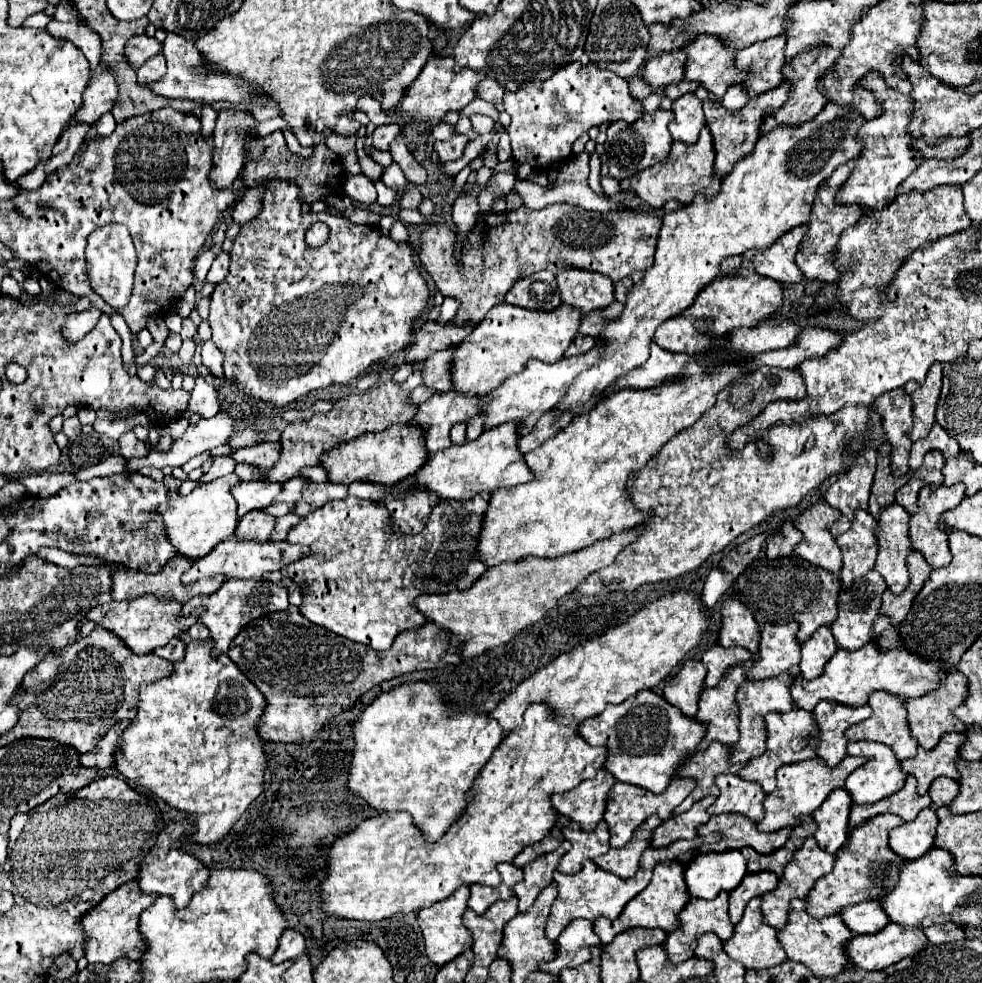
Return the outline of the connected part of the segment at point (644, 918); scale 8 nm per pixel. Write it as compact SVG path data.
M666 860L662 864L658 864L654 868L654 876L650 880L650 884L646 886L646 892L640 892L634 900L630 900L630 904L626 904L626 908L622 910L622 914L610 922L606 918L598 918L594 922L594 932L600 936L602 944L610 944L610 940L628 930L628 928L662 928L666 934L672 930L678 930L678 916L680 910L690 902L690 892L686 892L686 880L684 880L684 864L678 860Z

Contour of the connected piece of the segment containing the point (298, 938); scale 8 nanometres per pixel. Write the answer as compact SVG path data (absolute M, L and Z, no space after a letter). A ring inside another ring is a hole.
M286 930L280 938L280 944L278 944L278 950L276 954L270 958L274 964L282 964L286 960L294 960L298 958L302 952L306 950L306 940L302 936L300 930Z

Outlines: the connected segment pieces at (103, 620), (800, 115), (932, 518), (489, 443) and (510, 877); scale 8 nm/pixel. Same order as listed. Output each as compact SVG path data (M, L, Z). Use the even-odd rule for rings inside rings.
M140 596L134 600L114 600L100 604L86 614L85 620L94 620L98 626L104 626L106 630L118 634L132 652L148 654L160 646L166 646L172 638L176 638L182 632L182 626L178 624L178 620L182 618L180 612L182 604L174 602L174 598L162 600L158 596Z
M810 48L810 52L802 52L802 56L796 56L792 60L792 66L790 68L784 68L782 74L786 76L786 80L792 84L792 92L790 92L790 98L788 102L774 114L768 114L766 120L764 120L764 126L762 126L762 134L770 132L772 128L776 128L778 124L802 124L802 122L808 122L812 120L826 104L828 104L828 98L824 92L818 90L818 84L822 80L822 76L826 72L830 72L830 68L834 68L838 56L842 54L842 50L832 50L832 48Z
M954 484L954 486L924 486L920 490L920 496L918 496L918 512L912 516L910 520L910 538L912 538L912 544L914 544L914 550L920 550L924 556L926 556L926 562L932 566L932 568L942 568L946 564L950 564L950 548L946 544L946 536L948 532L940 528L940 516L942 512L958 506L964 498L964 492L966 492L966 486L964 484Z
M506 422L490 428L464 446L450 446L442 452L430 454L428 462L414 476L404 480L402 486L424 486L434 490L442 500L468 500L480 492L492 494L498 488L512 488L530 482L530 468L526 468L524 454L518 450L520 438L520 424Z
M498 864L500 876L502 876L502 884L506 884L508 888L512 888L514 884L518 884L522 880L522 870L516 868L514 864Z

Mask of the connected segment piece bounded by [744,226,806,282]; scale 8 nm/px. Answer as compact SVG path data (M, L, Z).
M798 226L786 234L782 234L770 248L762 252L746 252L744 256L752 260L756 272L760 276L778 280L778 282L800 282L804 280L802 272L798 272L798 264L794 256L798 252L798 244L806 236L806 226Z

